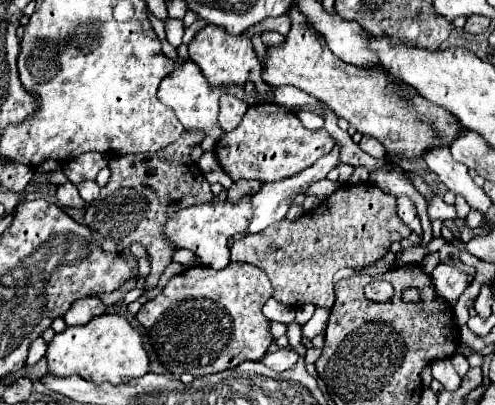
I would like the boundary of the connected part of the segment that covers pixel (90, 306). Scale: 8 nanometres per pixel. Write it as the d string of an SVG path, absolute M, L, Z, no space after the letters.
M83 297L73 303L73 307L65 313L63 319L67 325L87 325L93 317L99 317L105 311L107 309L99 297Z

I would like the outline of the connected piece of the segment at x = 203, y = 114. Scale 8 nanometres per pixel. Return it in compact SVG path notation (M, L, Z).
M185 61L181 63L171 75L167 75L161 85L159 85L159 99L169 105L177 119L183 123L185 129L199 129L207 135L215 135L219 133L217 127L217 113L219 113L219 99L226 92L243 99L245 101L245 87L236 85L222 85L220 89L212 89L209 81L205 81L205 77L201 75L199 67L193 61Z

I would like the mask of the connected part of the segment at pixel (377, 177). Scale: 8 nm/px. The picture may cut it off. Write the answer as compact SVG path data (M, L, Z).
M393 165L393 169L383 169L383 171L375 171L371 173L369 177L381 191L387 191L395 197L399 195L407 195L415 201L415 207L417 207L417 215L421 219L421 227L423 227L423 243L421 245L427 245L433 235L431 235L431 219L427 215L427 201L415 191L413 183L407 179L405 171L399 167L399 165Z

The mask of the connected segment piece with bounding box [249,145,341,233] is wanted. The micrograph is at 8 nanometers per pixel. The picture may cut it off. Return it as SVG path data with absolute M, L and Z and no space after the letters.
M339 145L331 149L325 157L321 157L317 163L313 163L309 169L297 173L295 177L285 177L285 181L273 181L265 183L259 193L253 195L253 219L249 225L249 233L259 233L265 227L281 221L291 207L291 201L309 189L309 185L317 183L319 179L325 179L327 173L341 163Z

